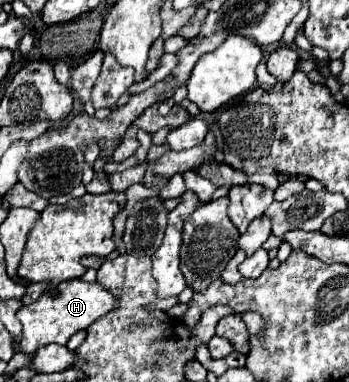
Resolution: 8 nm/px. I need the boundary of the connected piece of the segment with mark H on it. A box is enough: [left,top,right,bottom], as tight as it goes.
[17,279,115,355]

